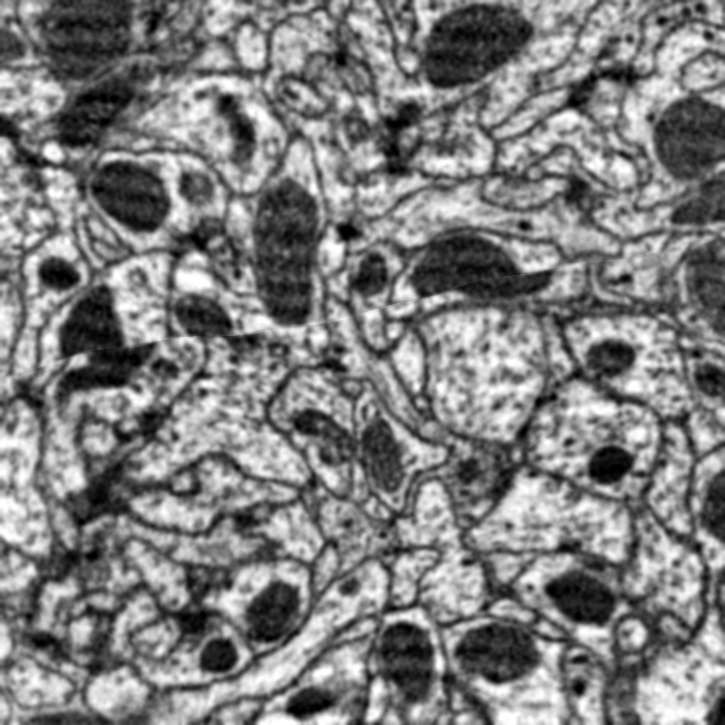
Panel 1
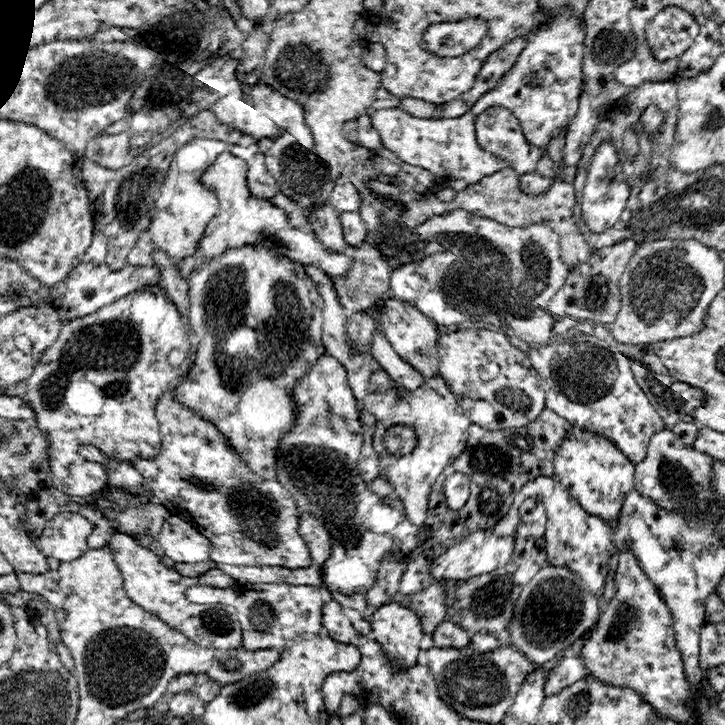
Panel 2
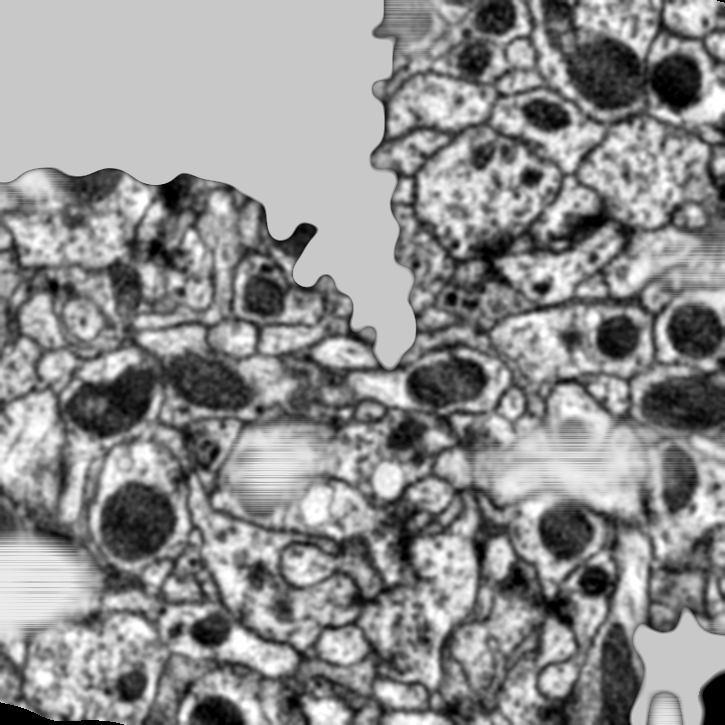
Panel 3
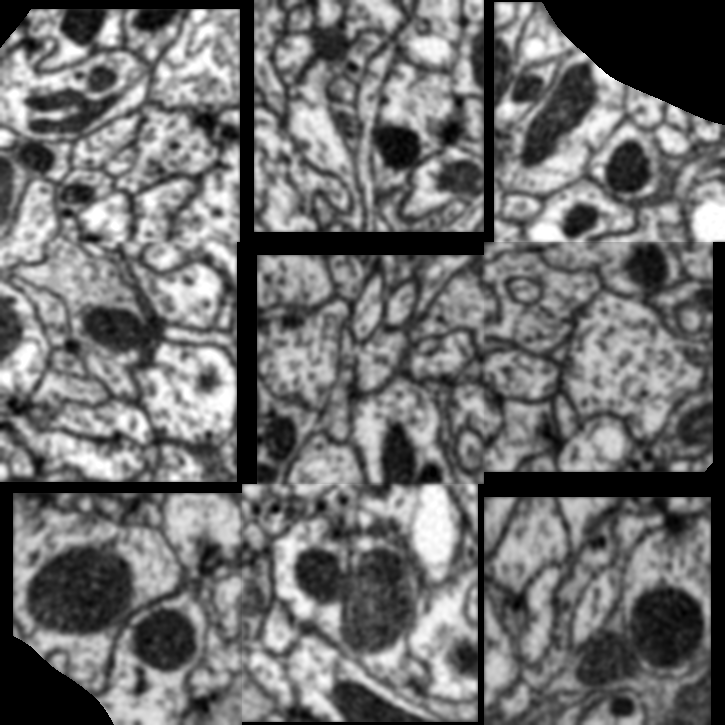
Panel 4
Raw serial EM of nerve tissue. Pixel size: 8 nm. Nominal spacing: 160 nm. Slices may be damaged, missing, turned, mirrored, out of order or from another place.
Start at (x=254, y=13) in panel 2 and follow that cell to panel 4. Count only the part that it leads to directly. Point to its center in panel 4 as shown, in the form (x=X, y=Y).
(x=279, y=632)

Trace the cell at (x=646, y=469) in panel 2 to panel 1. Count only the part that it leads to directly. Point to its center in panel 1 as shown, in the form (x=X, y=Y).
(x=707, y=435)

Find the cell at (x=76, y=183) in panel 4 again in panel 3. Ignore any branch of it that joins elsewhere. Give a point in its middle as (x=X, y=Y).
(x=483, y=60)

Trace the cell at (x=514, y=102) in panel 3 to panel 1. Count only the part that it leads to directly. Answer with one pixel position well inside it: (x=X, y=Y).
(x=668, y=495)

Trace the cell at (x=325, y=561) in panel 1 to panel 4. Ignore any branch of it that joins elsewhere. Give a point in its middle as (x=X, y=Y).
(x=550, y=146)

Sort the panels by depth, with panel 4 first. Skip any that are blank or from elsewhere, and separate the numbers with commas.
4, 3, 1, 2

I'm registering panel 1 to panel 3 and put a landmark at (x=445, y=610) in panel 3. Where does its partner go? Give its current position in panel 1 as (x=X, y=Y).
(x=160, y=513)

